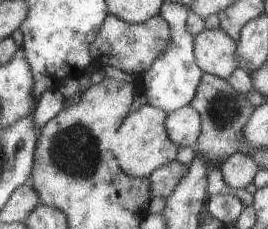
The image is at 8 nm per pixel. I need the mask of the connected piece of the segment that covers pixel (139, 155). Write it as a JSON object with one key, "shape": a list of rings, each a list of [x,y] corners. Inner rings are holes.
{"shape":[[[144,105],[138,111],[132,111],[122,126],[114,133],[110,141],[110,151],[118,161],[118,167],[130,177],[149,177],[158,167],[176,160],[178,147],[169,139],[165,120],[168,118],[166,111]]]}

